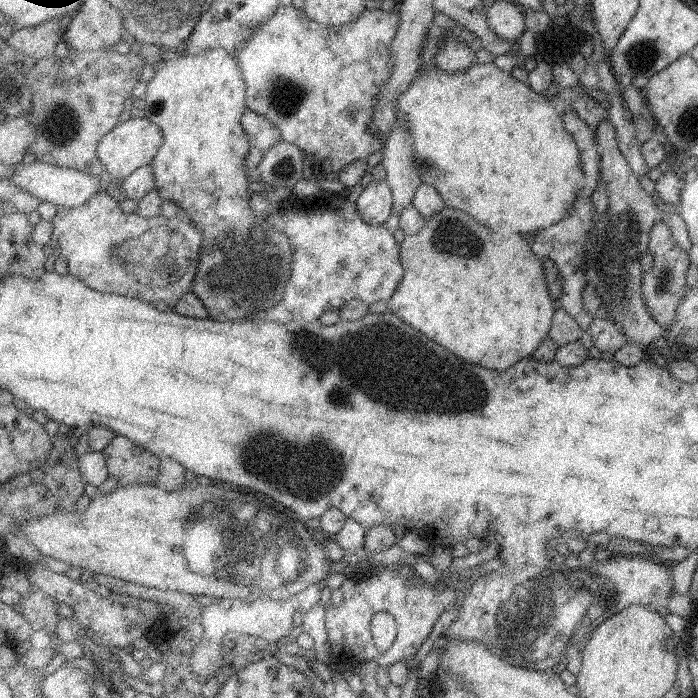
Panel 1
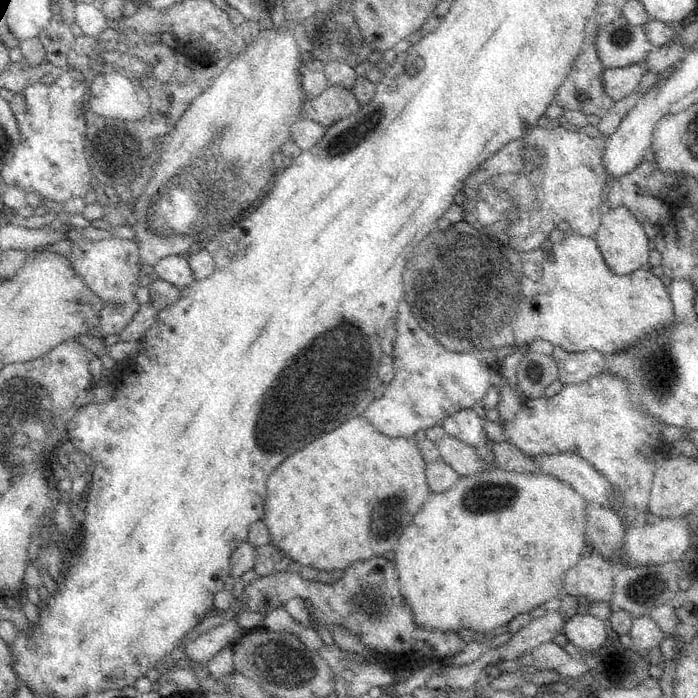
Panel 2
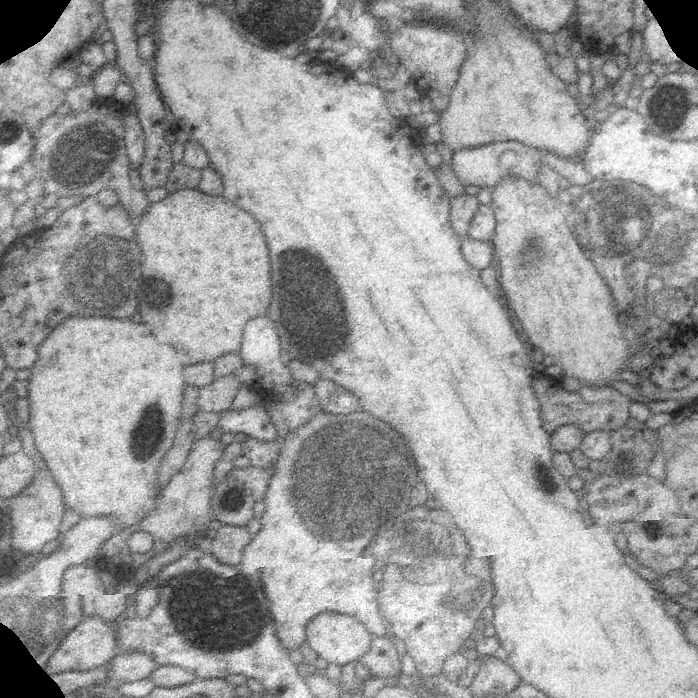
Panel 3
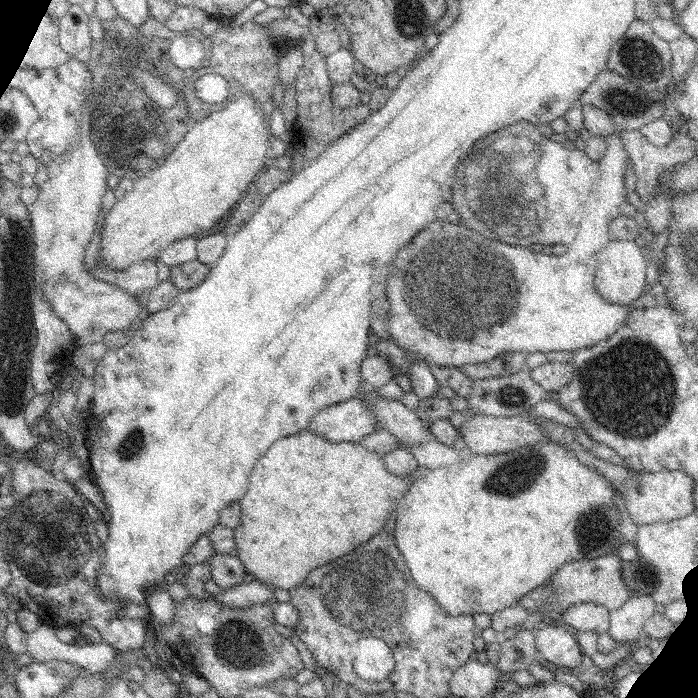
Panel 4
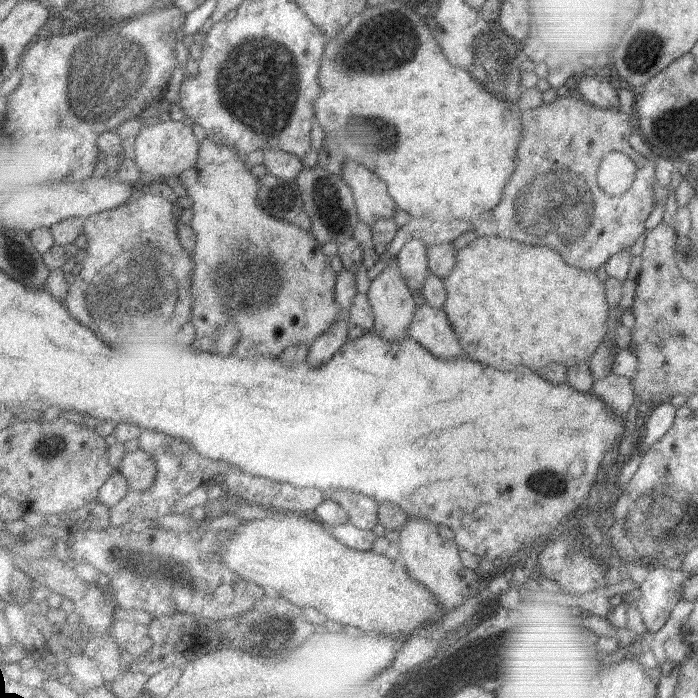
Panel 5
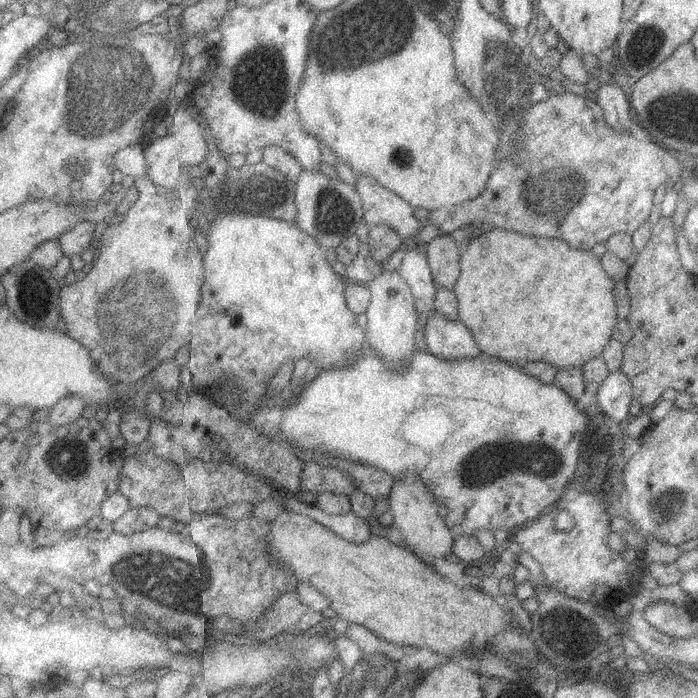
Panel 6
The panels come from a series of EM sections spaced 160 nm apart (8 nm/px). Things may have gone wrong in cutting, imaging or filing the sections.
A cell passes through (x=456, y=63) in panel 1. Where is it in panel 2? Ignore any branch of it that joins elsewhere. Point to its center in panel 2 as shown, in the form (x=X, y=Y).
(x=591, y=576)

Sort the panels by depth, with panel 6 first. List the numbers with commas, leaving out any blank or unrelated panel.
6, 5, 4, 3, 2, 1

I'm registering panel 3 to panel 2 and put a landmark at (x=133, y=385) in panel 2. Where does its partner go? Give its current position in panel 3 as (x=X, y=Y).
(x=396, y=139)

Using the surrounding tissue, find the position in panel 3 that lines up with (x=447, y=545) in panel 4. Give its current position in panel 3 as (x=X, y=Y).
(x=113, y=375)

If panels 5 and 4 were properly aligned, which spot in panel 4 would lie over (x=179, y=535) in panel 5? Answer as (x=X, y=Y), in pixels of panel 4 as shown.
(x=266, y=103)

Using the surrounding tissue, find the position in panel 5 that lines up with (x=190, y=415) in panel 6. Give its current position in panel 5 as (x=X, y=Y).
(x=191, y=426)

